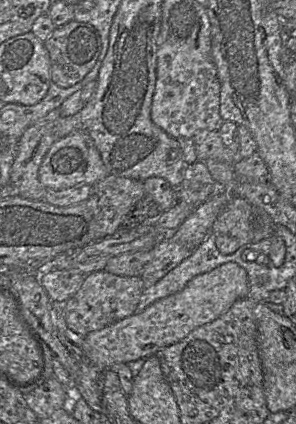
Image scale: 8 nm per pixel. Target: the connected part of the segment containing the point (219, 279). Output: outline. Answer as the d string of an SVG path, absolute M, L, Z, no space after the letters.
M235 262L222 264L191 279L179 292L159 299L140 313L118 320L83 337L83 354L100 369L148 358L185 338L192 330L224 314L234 302L247 297L247 271Z

